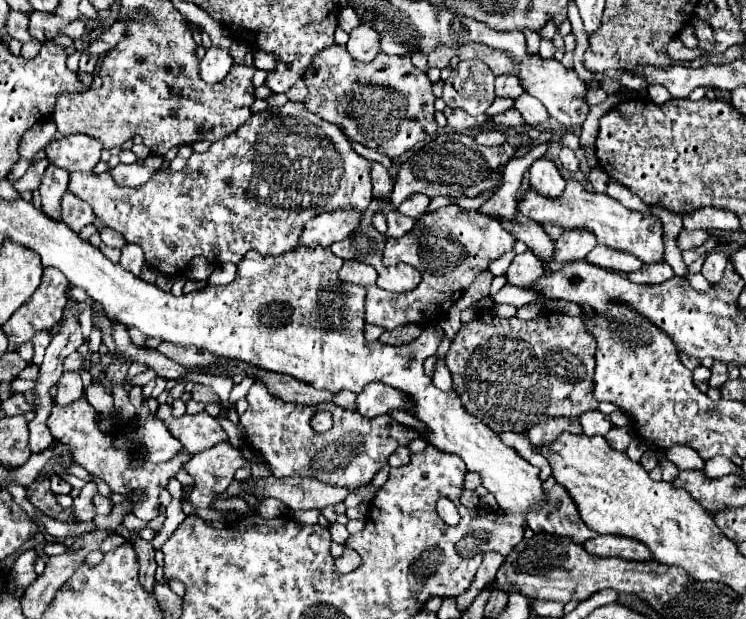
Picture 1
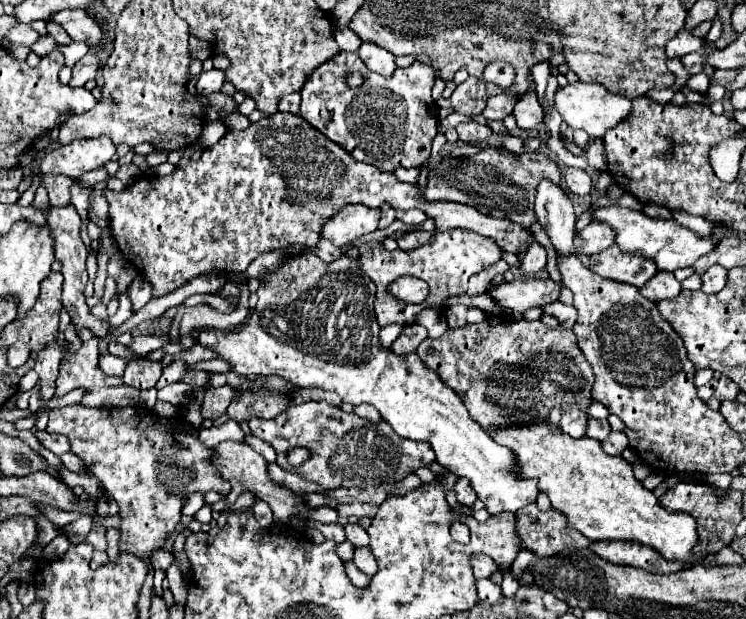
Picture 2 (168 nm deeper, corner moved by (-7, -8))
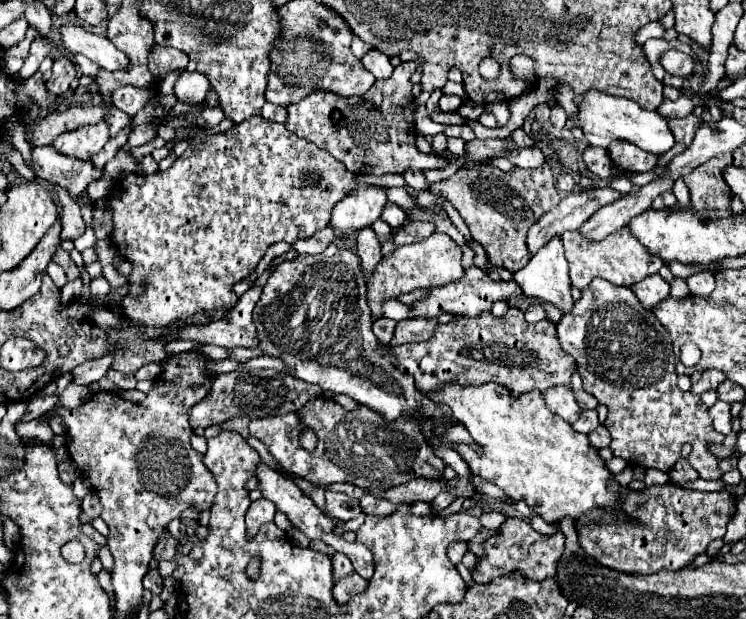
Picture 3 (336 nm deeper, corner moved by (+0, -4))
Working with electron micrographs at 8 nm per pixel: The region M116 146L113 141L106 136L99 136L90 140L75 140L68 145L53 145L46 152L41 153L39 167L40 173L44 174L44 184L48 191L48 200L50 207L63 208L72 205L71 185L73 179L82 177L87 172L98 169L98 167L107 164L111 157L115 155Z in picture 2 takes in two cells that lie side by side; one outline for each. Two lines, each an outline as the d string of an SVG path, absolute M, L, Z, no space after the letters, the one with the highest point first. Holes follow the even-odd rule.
M106 136L75 140L68 145L53 145L40 155L40 173L57 176L63 174L78 179L107 164L116 154L115 147L113 141Z
M44 174L44 184L48 191L48 200L50 207L63 208L72 205L71 201L71 185L73 179L67 175Z

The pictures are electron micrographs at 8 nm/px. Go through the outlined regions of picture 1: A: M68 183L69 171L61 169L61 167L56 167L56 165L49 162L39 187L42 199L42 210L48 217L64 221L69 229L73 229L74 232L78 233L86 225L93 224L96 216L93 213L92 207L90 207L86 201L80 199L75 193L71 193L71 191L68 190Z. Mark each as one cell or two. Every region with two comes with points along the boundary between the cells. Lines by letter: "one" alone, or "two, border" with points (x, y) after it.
A: two, border (67, 189), (60, 200), (61, 219)

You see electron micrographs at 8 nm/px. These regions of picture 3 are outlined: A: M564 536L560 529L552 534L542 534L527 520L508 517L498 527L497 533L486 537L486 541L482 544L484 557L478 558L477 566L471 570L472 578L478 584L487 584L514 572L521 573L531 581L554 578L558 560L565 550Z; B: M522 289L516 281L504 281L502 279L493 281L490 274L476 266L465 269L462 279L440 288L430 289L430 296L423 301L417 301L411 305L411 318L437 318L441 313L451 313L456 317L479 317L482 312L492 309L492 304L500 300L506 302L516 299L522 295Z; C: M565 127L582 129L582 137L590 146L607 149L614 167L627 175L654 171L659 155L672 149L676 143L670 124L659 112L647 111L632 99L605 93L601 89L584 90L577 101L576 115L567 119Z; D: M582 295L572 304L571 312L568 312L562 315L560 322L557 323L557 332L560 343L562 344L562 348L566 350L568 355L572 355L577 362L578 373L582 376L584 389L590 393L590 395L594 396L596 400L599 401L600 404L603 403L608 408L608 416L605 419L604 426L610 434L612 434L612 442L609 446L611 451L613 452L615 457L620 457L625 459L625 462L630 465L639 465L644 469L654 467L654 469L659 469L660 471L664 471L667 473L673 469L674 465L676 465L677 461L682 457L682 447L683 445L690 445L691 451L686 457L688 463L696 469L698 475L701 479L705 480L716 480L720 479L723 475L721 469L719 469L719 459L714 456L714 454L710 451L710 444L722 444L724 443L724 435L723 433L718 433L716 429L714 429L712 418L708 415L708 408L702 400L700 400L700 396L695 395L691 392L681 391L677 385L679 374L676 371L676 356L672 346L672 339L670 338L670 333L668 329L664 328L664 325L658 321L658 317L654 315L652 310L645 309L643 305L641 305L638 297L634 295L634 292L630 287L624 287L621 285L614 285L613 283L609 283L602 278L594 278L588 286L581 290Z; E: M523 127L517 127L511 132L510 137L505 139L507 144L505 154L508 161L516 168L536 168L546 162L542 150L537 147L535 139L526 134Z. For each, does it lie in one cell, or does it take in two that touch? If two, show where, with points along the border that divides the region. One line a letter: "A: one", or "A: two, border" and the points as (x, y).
A: one
B: one
C: two, border (607, 148), (615, 138), (623, 138), (658, 156)
D: one
E: two, border (511, 136), (521, 146), (534, 143)

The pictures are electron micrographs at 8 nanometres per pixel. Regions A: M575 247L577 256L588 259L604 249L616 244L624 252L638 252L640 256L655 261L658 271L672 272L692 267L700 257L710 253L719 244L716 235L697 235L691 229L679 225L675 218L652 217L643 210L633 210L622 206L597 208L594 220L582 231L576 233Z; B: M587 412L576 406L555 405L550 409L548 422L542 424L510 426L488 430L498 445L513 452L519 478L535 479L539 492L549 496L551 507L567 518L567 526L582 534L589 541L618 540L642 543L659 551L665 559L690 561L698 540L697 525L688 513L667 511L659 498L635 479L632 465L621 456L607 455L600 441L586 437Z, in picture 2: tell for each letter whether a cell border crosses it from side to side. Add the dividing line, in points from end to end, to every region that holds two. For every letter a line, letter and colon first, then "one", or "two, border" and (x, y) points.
A: two, border (594, 220), (606, 223), (610, 227), (615, 234), (616, 243)
B: two, border (548, 422), (574, 438), (585, 436)

